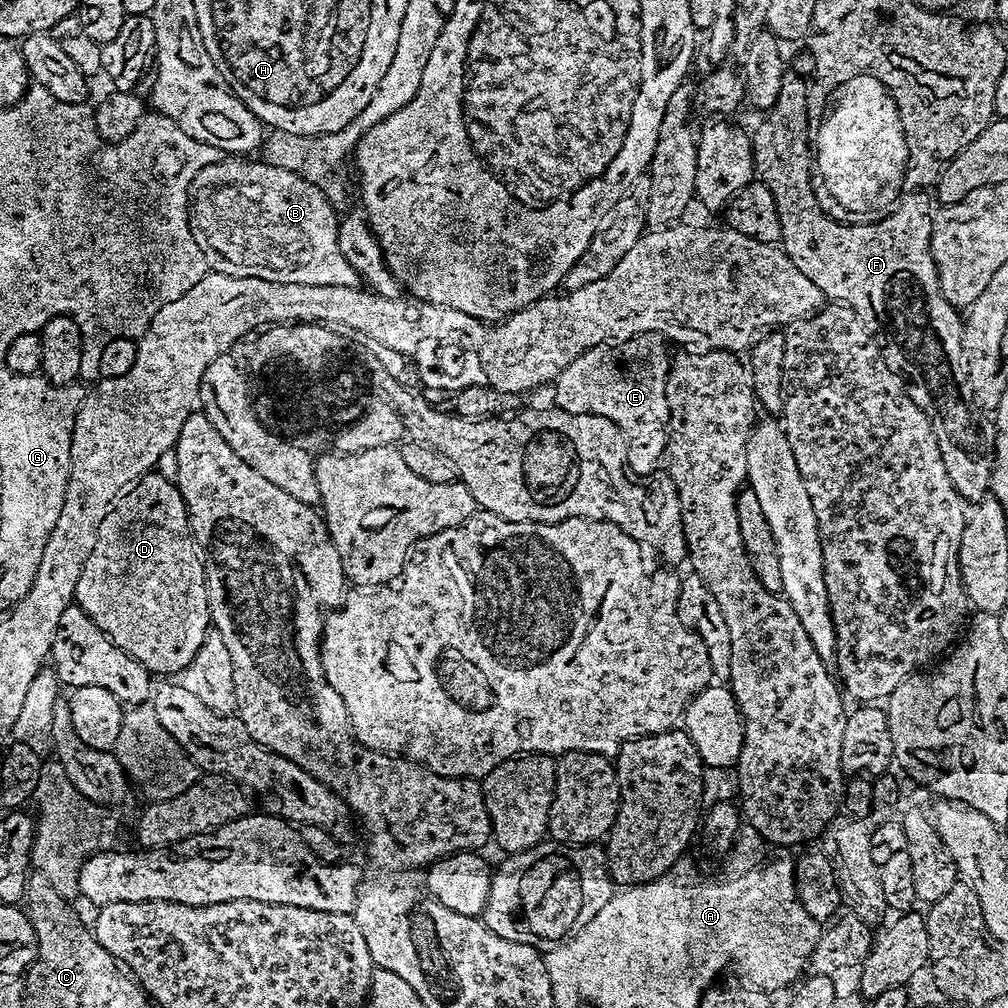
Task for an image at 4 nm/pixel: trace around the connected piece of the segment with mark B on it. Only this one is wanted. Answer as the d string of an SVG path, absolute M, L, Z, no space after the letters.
M223 158L198 171L188 192L188 221L194 234L194 242L205 254L206 262L211 271L230 274L231 276L249 276L262 278L266 282L298 282L302 286L350 286L357 287L358 277L354 266L342 258L342 250L338 250L338 212L331 201L324 196L322 189L303 179L298 173L291 172L282 165L272 165L265 162L251 164L248 158Z

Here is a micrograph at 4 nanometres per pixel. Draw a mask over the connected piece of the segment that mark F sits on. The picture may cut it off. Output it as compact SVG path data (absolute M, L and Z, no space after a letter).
M785 75L782 82L782 88L778 90L778 100L774 102L774 106L767 109L763 113L764 121L757 126L756 132L751 133L752 138L752 161L756 167L755 175L768 187L770 194L774 194L774 206L778 206L778 222L780 223L780 244L784 249L784 253L790 258L790 262L794 262L794 266L798 266L798 270L802 270L802 274L806 274L806 278L810 278L810 282L814 282L814 286L818 286L818 290L829 301L847 304L849 308L854 310L857 318L863 322L865 328L872 333L875 341L880 346L880 353L884 355L886 366L890 366L890 370L894 374L898 374L904 382L904 387L908 390L908 397L914 402L914 406L918 406L918 410L922 410L926 414L926 418L932 423L932 429L936 435L938 442L938 450L942 454L942 462L946 462L946 474L950 474L950 482L954 482L954 490L960 495L961 500L965 502L979 502L989 495L992 487L992 468L996 464L996 425L991 419L988 420L979 411L972 412L973 405L960 397L960 392L956 389L956 360L963 357L964 347L962 346L962 334L964 333L964 321L961 313L955 308L949 300L944 297L940 289L940 279L938 278L938 270L936 263L932 257L932 221L934 219L934 207L928 201L929 193L921 190L910 194L898 206L898 210L894 210L894 214L890 214L886 218L882 218L878 222L870 222L869 224L841 224L839 219L833 218L823 207L816 205L816 192L812 189L812 180L814 184L814 149L810 143L810 125L808 123L808 84L800 76Z

